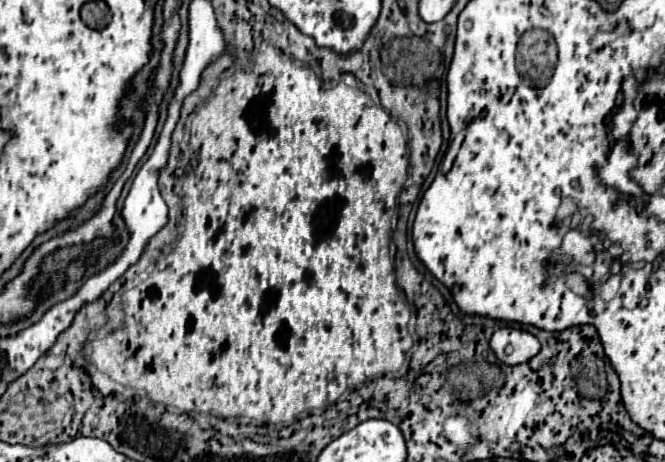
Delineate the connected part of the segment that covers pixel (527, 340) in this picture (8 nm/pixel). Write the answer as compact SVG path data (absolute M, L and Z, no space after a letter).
M500 328L490 338L490 348L500 362L508 366L522 364L540 352L540 342L536 336L516 328Z

